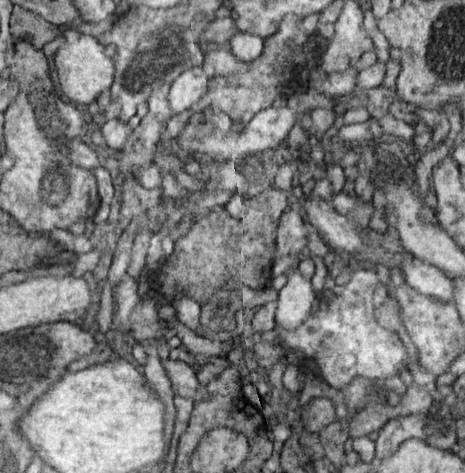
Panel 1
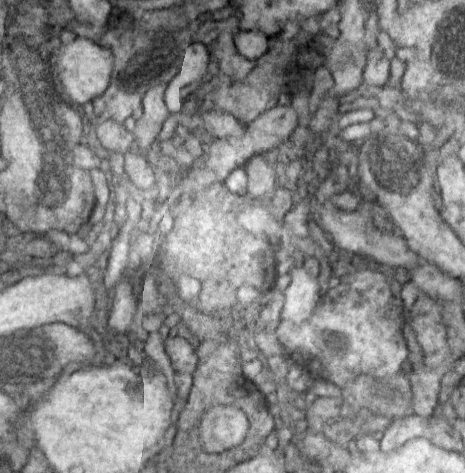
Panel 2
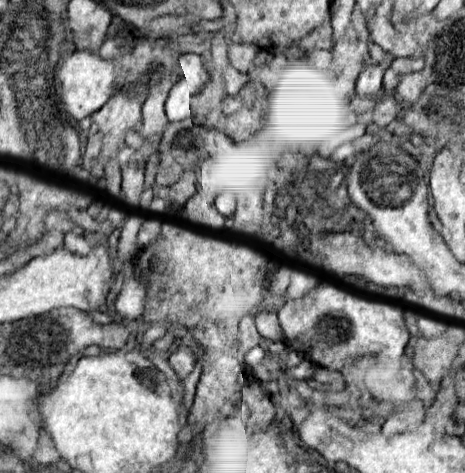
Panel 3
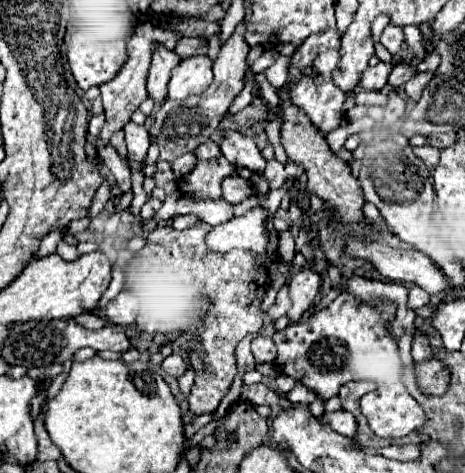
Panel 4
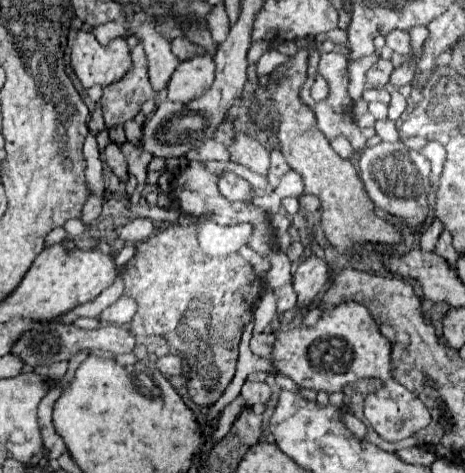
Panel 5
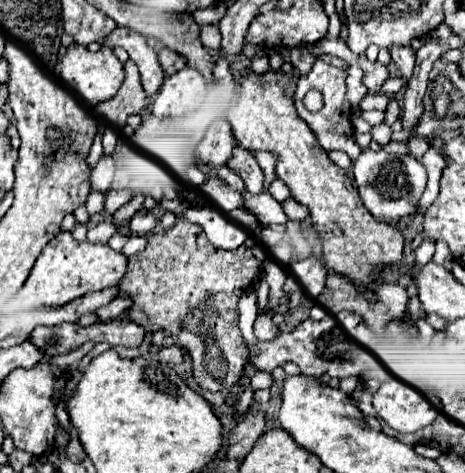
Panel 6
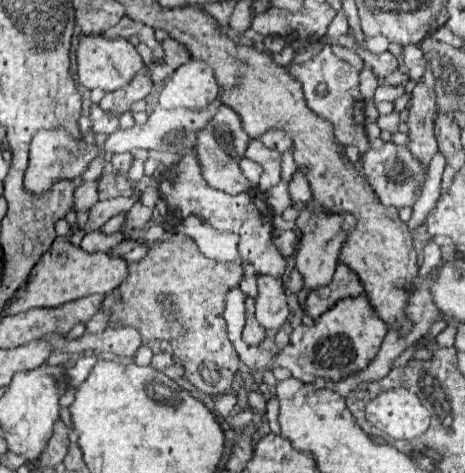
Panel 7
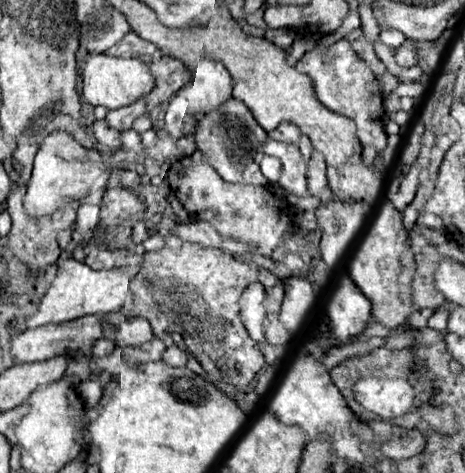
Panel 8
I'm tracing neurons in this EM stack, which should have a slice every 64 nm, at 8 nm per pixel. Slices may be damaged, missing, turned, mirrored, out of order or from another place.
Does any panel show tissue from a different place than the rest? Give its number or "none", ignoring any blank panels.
none

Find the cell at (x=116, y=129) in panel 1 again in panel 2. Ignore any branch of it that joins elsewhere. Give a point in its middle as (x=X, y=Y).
(x=114, y=137)

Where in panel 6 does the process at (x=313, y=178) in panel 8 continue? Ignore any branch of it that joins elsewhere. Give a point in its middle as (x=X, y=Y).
(x=297, y=212)

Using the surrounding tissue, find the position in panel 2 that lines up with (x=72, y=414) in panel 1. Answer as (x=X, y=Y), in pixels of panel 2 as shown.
(x=67, y=415)

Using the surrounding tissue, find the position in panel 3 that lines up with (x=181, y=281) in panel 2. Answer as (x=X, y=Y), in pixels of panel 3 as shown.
(x=186, y=288)

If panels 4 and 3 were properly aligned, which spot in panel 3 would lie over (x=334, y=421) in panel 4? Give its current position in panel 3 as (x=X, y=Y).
(x=338, y=396)

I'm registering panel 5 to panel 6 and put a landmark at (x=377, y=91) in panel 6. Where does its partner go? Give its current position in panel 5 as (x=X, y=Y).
(x=384, y=83)

